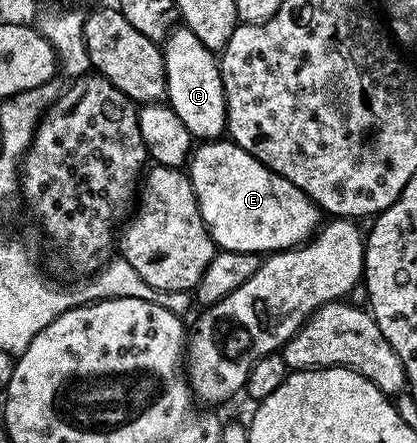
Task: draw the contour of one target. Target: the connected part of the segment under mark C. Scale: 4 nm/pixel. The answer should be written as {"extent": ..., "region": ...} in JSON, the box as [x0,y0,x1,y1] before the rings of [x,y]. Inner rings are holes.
{"extent":[162,27,228,139],"region":[[[183,27],[173,28],[172,32],[164,38],[162,42],[162,52],[164,54],[164,70],[166,71],[166,94],[167,104],[186,123],[186,131],[192,133],[196,139],[216,139],[225,132],[228,112],[226,111],[226,99],[224,98],[224,88],[220,78],[220,62],[217,54],[213,50],[206,48],[202,39],[194,35],[194,31]]]}

